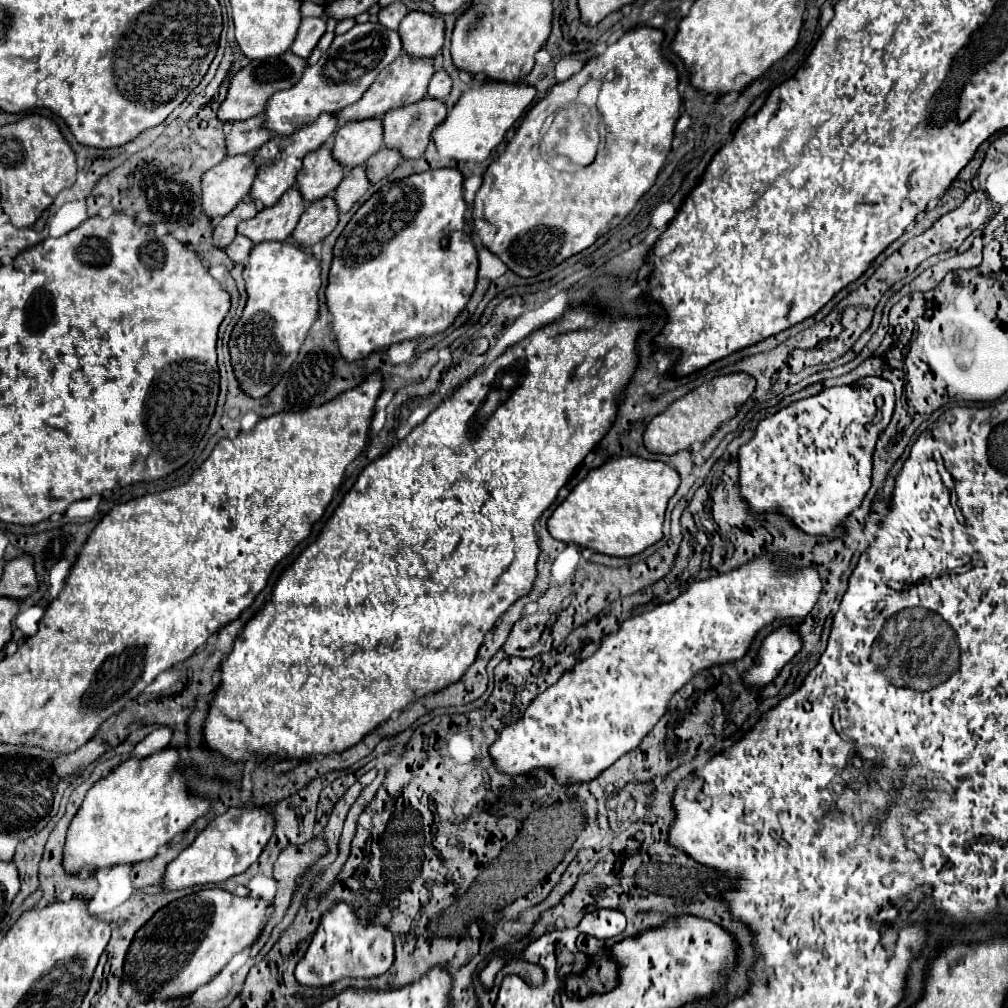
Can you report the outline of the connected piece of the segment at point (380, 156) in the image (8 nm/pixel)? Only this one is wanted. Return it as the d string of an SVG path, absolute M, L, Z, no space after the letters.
M388 148L378 150L378 152L366 162L368 182L370 182L370 184L376 184L376 182L384 180L384 178L398 166L400 160L402 160L402 156L400 156L398 150L388 150Z

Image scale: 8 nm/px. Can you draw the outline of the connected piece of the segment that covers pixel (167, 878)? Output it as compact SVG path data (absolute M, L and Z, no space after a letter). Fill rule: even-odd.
M254 804L250 806L238 806L230 808L222 816L218 816L212 824L208 824L196 840L174 858L164 874L164 892L182 890L190 886L204 886L204 884L220 884L236 874L242 874L250 864L256 862L260 852L264 850L268 838L274 830L274 818L272 812L258 808Z

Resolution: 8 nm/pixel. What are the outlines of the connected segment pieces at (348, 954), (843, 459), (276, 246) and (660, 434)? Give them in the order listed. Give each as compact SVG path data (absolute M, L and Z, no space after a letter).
M340 902L322 916L322 922L312 936L310 948L296 966L296 980L308 988L330 986L342 978L376 978L382 976L394 962L394 938L384 926L362 924L354 910Z
M876 376L860 378L850 386L828 388L818 396L792 402L774 416L764 418L754 438L740 448L740 486L742 496L750 504L754 514L762 514L770 508L790 516L798 528L812 536L842 536L844 518L860 508L870 482L872 482L872 454L874 444L888 426L894 412L894 386Z
M262 242L256 244L250 252L250 258L244 266L242 278L246 282L246 308L236 322L230 334L230 364L234 376L240 384L240 390L250 398L264 398L280 382L284 372L292 366L298 356L302 342L308 336L310 326L318 318L318 288L320 288L320 262L314 256L308 256L290 242Z
M738 372L728 376L716 376L710 382L698 386L696 390L688 392L674 404L670 404L662 414L654 416L644 432L644 446L654 454L676 454L680 450L688 450L694 442L708 440L716 428L728 420L732 420L738 408L750 398L754 392L754 378Z

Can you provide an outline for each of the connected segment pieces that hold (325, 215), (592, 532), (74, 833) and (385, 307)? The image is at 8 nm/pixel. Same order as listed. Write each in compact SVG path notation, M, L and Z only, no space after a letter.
M332 196L320 198L316 202L310 202L298 220L298 226L292 232L294 242L300 248L314 246L316 242L324 240L338 224L338 208L332 200Z
M624 456L602 464L568 494L548 518L552 538L606 556L636 556L662 538L668 500L680 486L680 476L660 460Z
M164 748L148 758L130 758L98 780L86 794L80 812L72 818L64 844L62 866L68 874L94 874L100 868L138 864L156 856L158 848L206 814L210 802L186 790L184 776L176 770L178 750Z
M440 168L440 170L420 172L420 174L408 176L404 180L386 182L376 194L372 194L358 208L358 212L352 216L352 220L342 230L342 234L336 240L336 246L334 246L334 260L332 260L332 266L330 266L328 286L326 286L324 294L326 294L326 306L332 314L332 332L334 332L334 338L338 342L338 350L344 356L346 362L368 358L372 352L384 350L384 348L388 348L392 344L398 344L398 342L406 342L406 340L414 340L414 338L432 338L432 336L444 332L448 326L452 326L456 316L466 308L466 304L468 304L468 300L474 292L476 278L478 278L478 256L476 256L476 246L470 240L466 240L466 232L464 232L466 202L462 198L462 180L464 178L458 170Z

